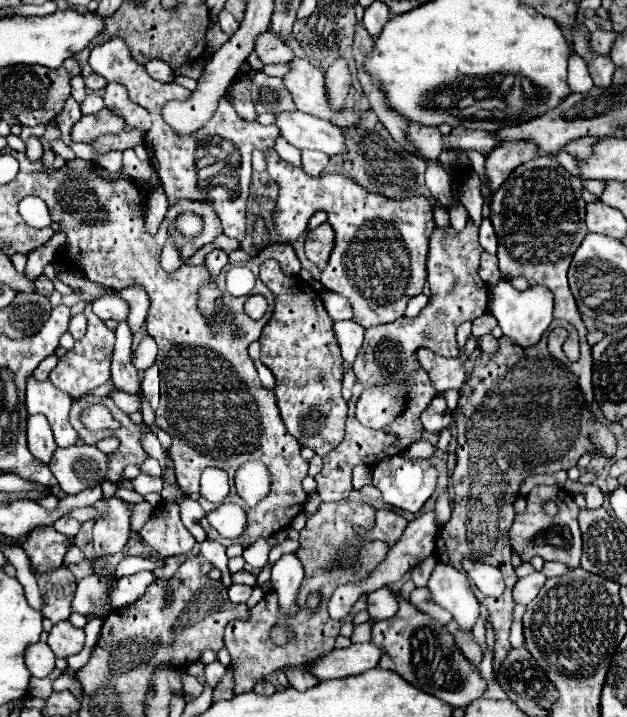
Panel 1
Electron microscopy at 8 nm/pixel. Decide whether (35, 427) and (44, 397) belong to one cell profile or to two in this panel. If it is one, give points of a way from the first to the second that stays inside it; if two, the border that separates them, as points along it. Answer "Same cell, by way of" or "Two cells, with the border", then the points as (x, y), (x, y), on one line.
Two cells, with the border (29, 415), (36, 415), (37, 413), (40, 413), (48, 419), (57, 447)

